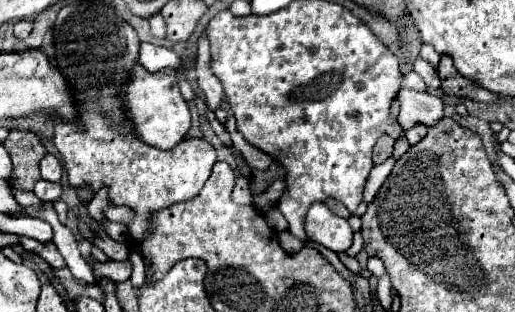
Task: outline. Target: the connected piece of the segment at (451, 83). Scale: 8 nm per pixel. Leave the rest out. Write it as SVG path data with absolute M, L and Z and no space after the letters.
M441 55L441 61L439 61L439 77L441 77L441 89L443 93L447 95L457 95L457 97L469 97L469 99L475 99L475 101L495 101L497 95L493 95L491 91L479 87L475 81L463 77L455 65L453 65L453 59L449 55Z

